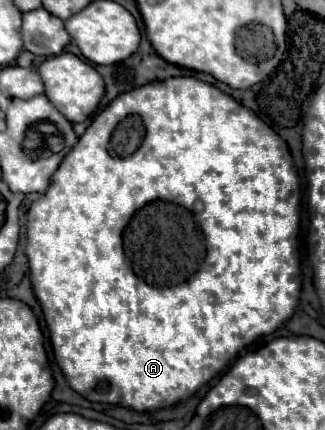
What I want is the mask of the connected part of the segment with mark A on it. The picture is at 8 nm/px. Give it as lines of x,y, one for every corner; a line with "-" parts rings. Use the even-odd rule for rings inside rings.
179,76
179,78
149,82
125,94
119,94
103,112
95,116
91,126
73,146
71,154
67,154
67,158
63,158
63,162
59,164
59,170
53,174
47,192
31,204
27,214
29,222
27,222
25,254
29,258
31,286
43,308
43,316
51,332
55,360
61,372
65,374
65,378
69,380
69,386
91,402
117,404
139,412
173,406
181,400
191,398
199,390
199,386
209,382
209,376
215,378
221,370
225,370
229,362
237,358
237,352
253,344
257,336
273,334
285,320
291,318
301,294
301,276
297,276
299,262
295,250
297,228
299,228
299,216
295,210
297,206
299,206
299,180
293,170
293,158
289,154
287,144
251,110
241,106
231,96
223,94
217,86
197,80
193,76

